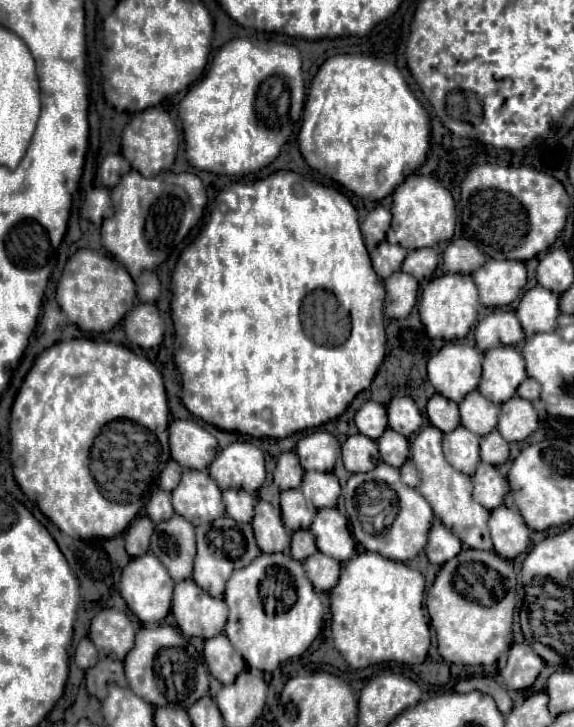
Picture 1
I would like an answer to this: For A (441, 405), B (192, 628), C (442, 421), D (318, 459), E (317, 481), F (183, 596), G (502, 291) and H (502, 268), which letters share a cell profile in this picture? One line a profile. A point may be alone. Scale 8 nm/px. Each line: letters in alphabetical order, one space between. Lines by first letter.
A C
B F
D
E
G H

